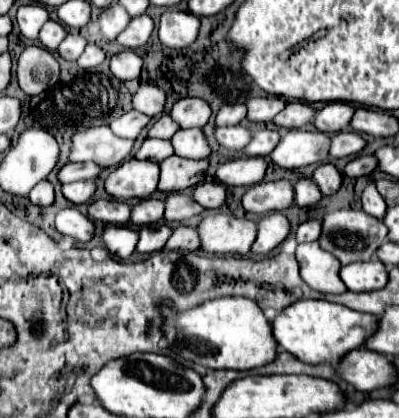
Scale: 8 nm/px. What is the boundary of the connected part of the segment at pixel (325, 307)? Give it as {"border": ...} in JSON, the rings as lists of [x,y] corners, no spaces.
{"border":[[[297,300],[273,320],[273,336],[287,352],[307,364],[339,364],[353,348],[365,346],[365,340],[377,330],[379,318],[363,314],[327,300]]]}

